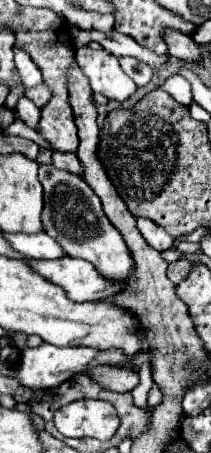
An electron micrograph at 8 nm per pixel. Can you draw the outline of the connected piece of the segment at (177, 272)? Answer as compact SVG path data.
M189 260L171 262L171 264L169 264L169 280L175 282L175 284L179 284L179 282L189 274L189 266L191 266Z

